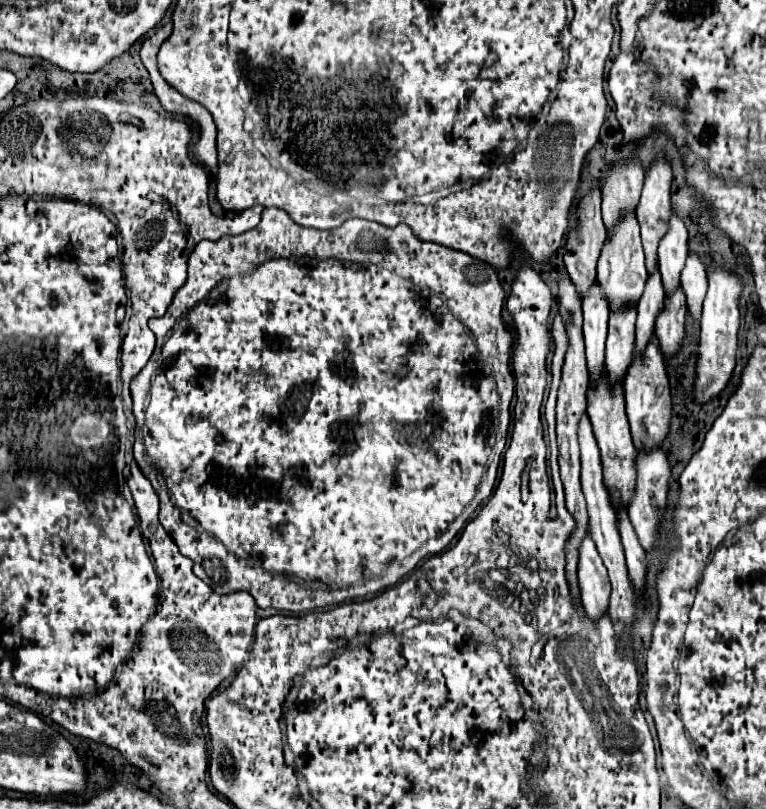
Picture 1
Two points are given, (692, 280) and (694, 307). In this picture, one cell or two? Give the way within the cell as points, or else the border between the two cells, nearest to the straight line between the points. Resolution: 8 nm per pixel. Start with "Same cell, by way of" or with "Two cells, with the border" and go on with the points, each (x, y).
Same cell, by way of (694, 294)

